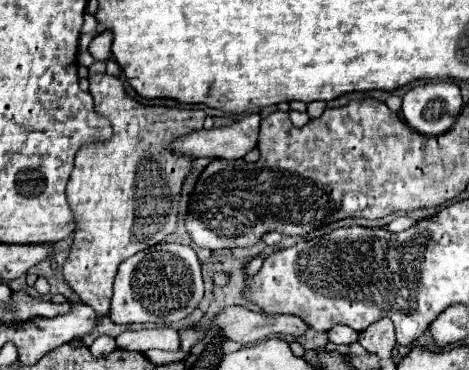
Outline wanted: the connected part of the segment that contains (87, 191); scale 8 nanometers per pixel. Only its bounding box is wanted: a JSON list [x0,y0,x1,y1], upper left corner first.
[64,73,206,315]

